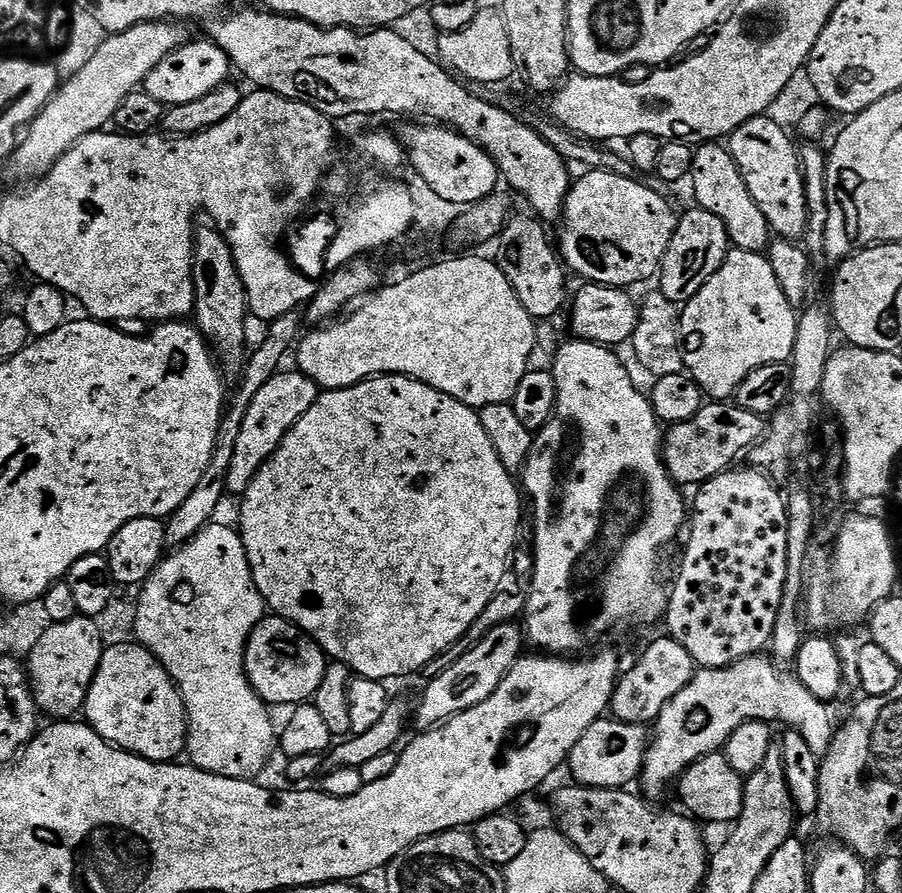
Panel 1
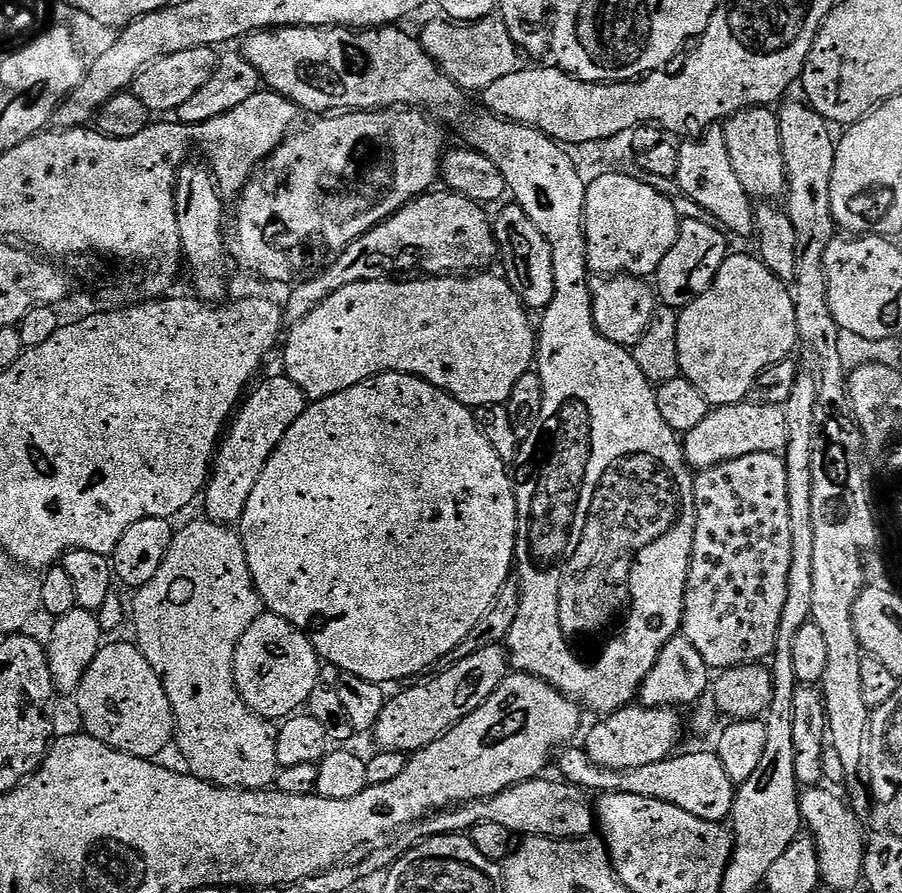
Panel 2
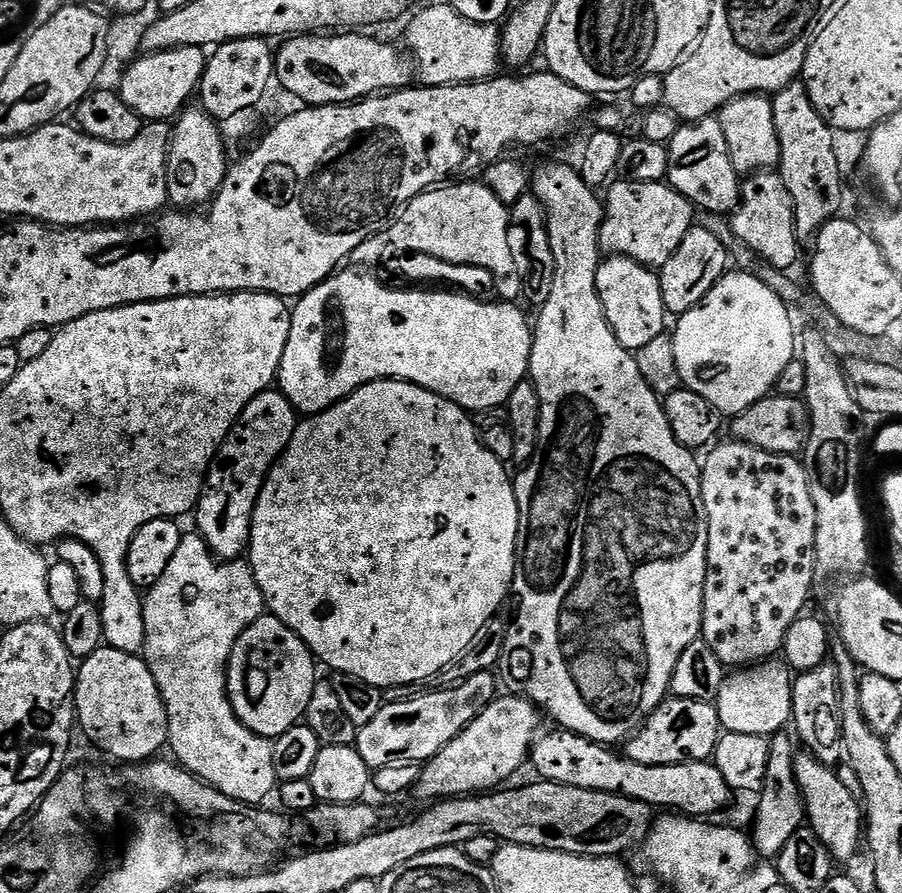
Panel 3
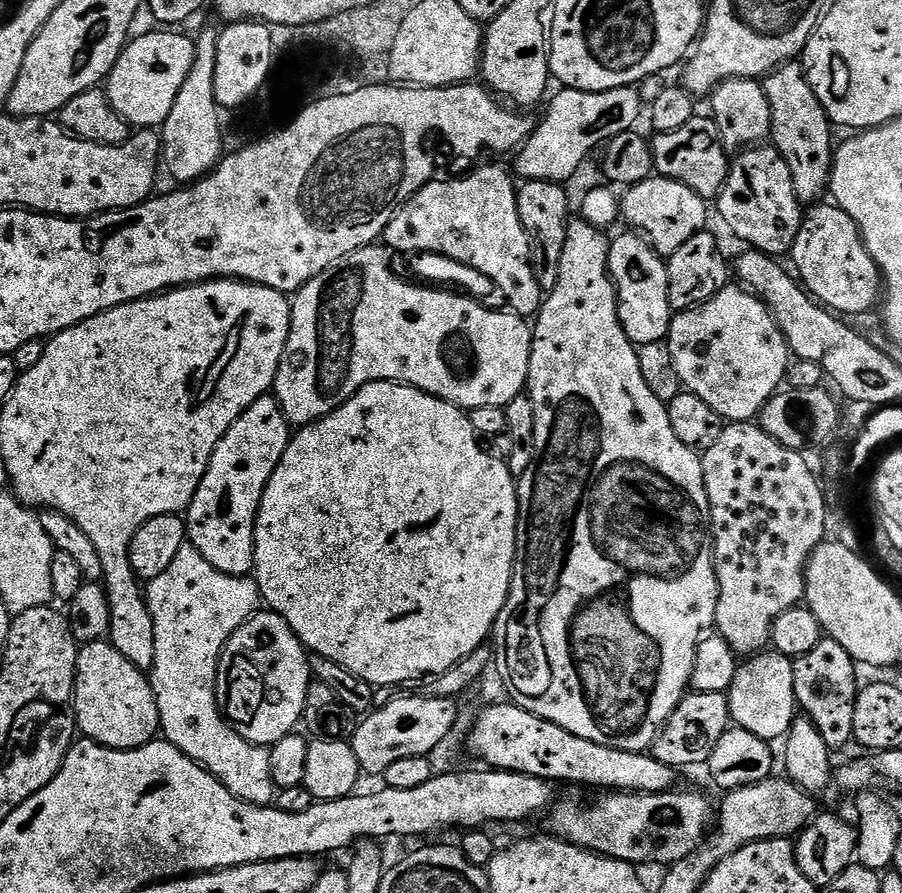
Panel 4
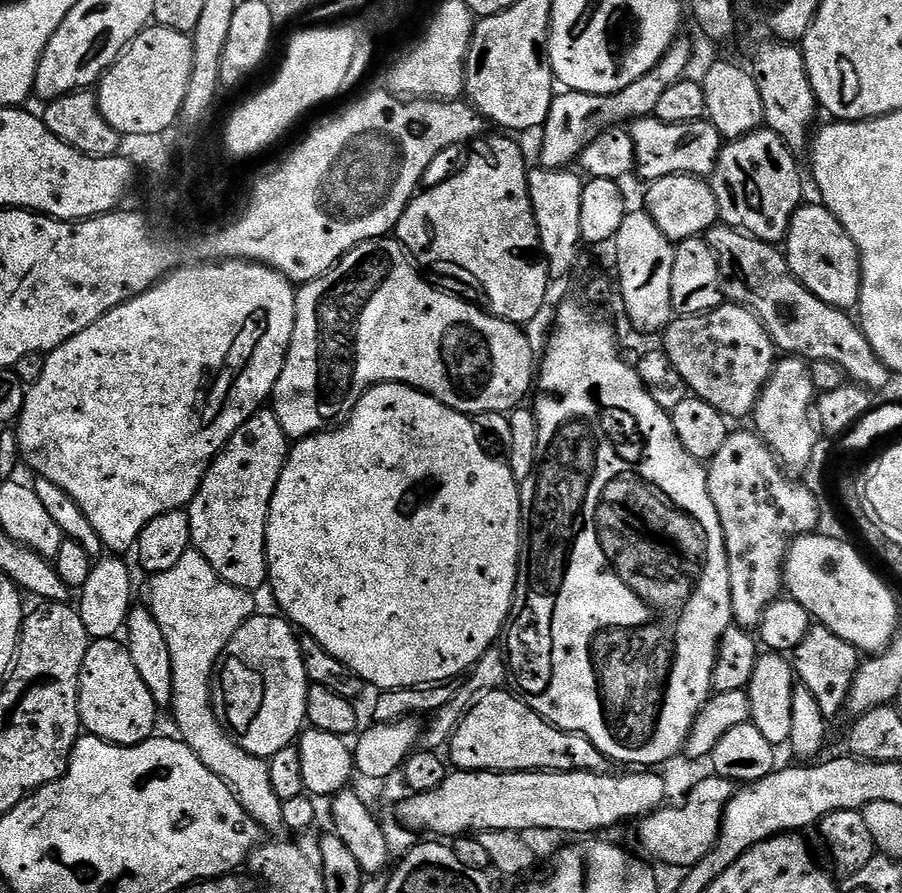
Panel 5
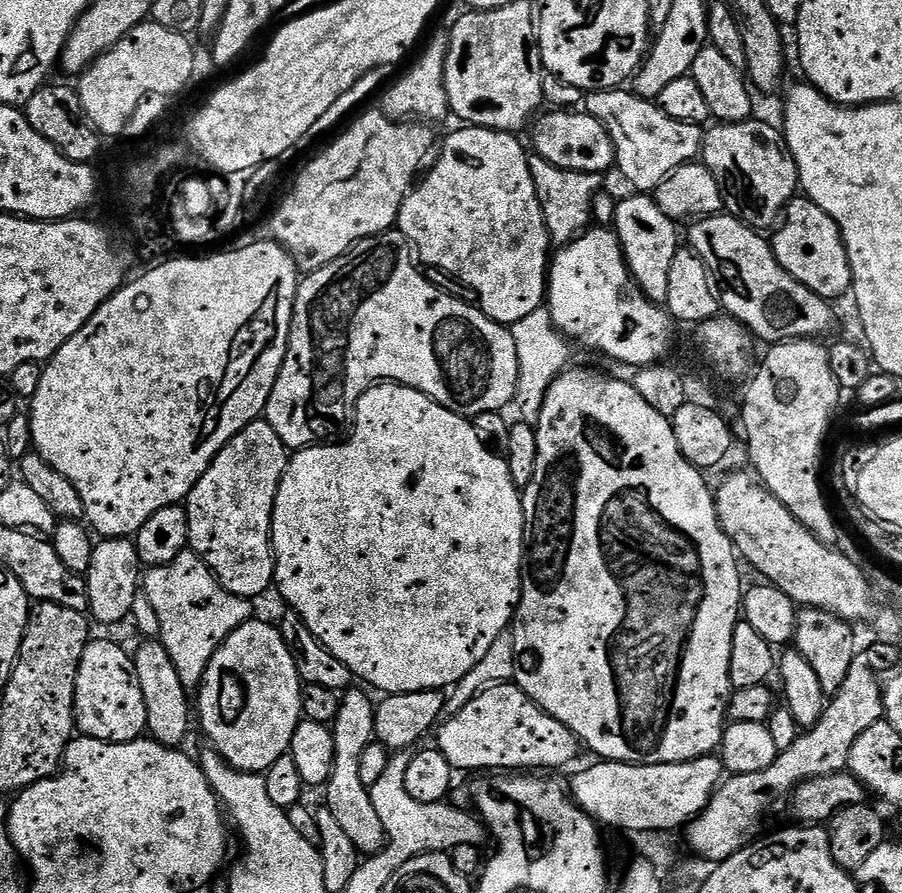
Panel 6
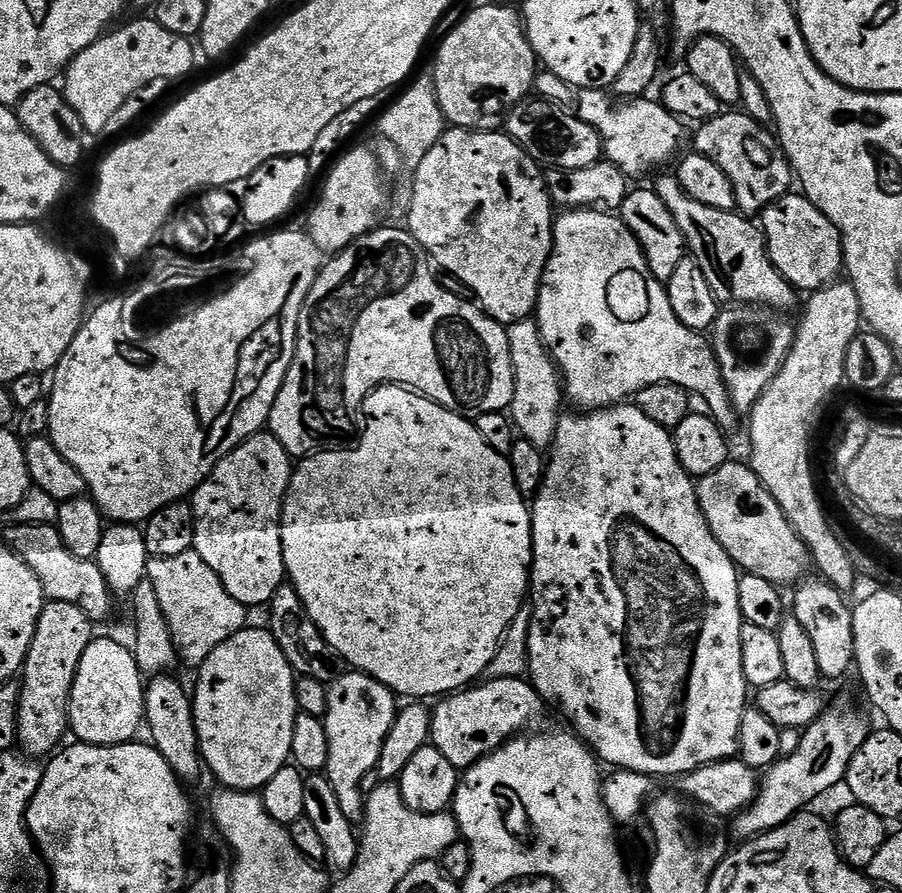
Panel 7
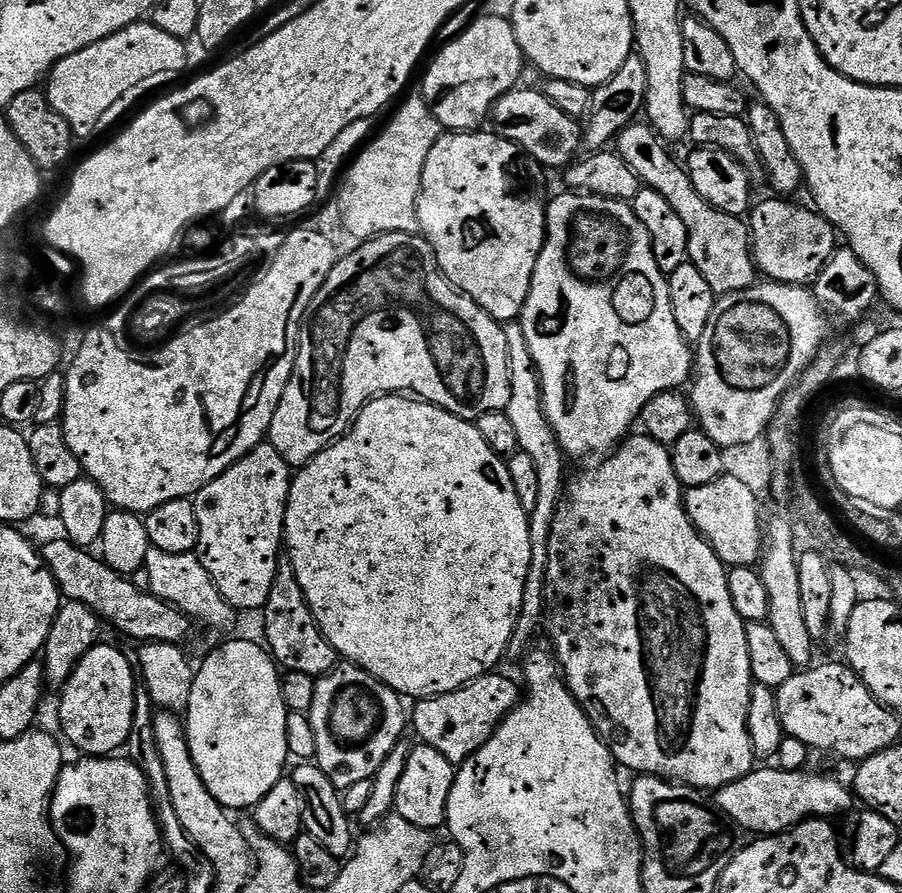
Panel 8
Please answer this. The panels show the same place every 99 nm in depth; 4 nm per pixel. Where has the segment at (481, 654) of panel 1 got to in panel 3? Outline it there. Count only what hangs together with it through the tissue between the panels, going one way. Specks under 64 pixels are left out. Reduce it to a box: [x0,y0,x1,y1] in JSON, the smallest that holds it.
[354,672,498,770]

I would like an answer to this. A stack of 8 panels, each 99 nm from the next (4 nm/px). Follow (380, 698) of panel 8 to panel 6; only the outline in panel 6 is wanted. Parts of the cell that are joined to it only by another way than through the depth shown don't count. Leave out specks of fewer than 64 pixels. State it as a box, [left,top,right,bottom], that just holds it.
[326,690,386,857]

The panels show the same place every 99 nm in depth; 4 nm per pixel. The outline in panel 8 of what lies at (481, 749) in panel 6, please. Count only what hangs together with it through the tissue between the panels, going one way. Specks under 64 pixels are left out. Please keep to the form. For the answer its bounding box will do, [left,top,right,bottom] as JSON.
[410,670,522,766]

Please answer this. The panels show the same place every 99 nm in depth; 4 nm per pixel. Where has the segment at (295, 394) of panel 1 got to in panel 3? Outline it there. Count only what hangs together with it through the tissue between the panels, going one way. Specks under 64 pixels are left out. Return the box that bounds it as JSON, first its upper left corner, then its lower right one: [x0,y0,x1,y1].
[194,390,298,561]

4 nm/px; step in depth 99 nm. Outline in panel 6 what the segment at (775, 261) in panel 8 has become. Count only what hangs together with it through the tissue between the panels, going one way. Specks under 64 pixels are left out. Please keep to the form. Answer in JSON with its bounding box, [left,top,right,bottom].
[770,199,852,302]

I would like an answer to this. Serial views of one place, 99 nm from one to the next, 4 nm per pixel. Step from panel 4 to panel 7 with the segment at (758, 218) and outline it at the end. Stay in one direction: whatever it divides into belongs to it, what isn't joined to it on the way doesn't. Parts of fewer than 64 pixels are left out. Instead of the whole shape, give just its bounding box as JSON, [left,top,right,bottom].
[695,110,794,214]

